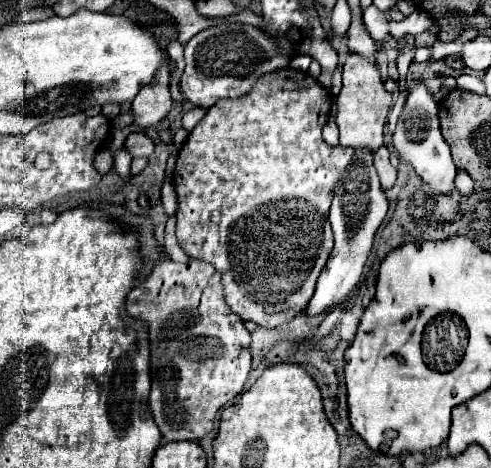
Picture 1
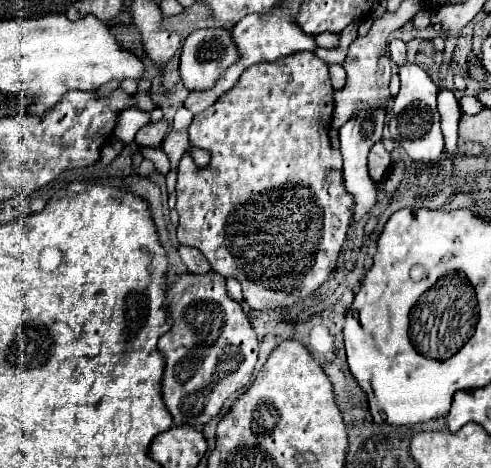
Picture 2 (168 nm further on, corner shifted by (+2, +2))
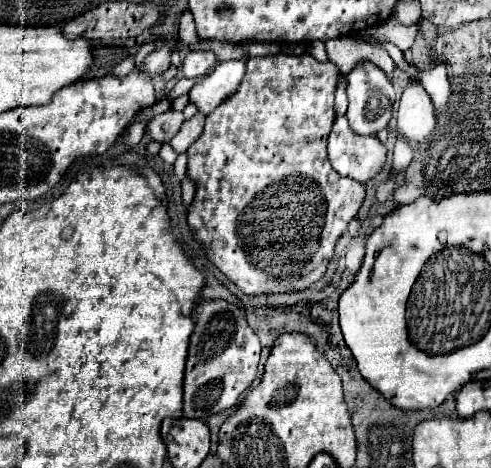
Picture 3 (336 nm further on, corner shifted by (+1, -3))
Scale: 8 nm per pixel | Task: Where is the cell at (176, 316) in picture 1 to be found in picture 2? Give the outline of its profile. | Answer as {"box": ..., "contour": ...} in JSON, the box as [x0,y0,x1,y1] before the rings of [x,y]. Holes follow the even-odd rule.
{"box":[158,271,258,429],"contour":[[[214,271],[206,275],[194,275],[194,273],[182,275],[166,291],[166,297],[168,297],[168,313],[174,325],[158,341],[158,349],[166,357],[166,371],[162,381],[164,403],[172,413],[176,425],[192,425],[196,429],[202,429],[208,421],[212,421],[220,413],[228,397],[232,397],[236,391],[248,385],[258,359],[258,339],[248,321],[248,315],[242,311],[242,305],[228,297],[224,277]]]}

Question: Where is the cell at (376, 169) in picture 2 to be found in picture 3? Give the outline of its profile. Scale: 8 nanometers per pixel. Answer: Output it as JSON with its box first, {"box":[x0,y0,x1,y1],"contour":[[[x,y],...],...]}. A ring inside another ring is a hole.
{"box":[329,116,387,184],"contour":[[[337,116],[329,134],[329,160],[339,174],[367,184],[385,166],[387,150],[379,138],[361,138],[353,134],[347,118]]]}

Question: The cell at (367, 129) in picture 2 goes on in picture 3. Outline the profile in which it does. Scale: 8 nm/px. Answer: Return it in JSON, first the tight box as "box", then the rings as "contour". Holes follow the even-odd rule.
{"box":[347,64,395,136],"contour":[[[357,64],[347,74],[347,96],[349,96],[349,108],[347,108],[347,120],[355,134],[359,136],[377,136],[383,128],[387,128],[393,104],[395,104],[395,90],[383,70],[375,64]]]}

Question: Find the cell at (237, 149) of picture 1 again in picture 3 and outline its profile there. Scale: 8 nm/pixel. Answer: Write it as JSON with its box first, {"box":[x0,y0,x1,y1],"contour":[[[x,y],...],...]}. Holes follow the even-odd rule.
{"box":[187,54,365,296],"contour":[[[273,54],[273,56],[261,56],[261,58],[249,58],[247,60],[247,72],[237,88],[237,94],[233,98],[227,98],[213,114],[205,118],[205,126],[201,136],[191,144],[187,150],[187,178],[195,182],[195,198],[187,212],[187,224],[197,240],[197,244],[203,248],[205,256],[213,262],[215,268],[219,268],[231,282],[235,282],[247,296],[267,296],[275,292],[297,292],[309,288],[313,282],[317,282],[325,270],[329,260],[335,254],[335,244],[343,236],[349,222],[357,216],[363,198],[365,188],[359,182],[353,182],[341,174],[337,174],[327,158],[327,136],[331,132],[331,126],[335,122],[335,110],[333,110],[333,92],[337,86],[337,74],[339,68],[333,62],[319,62],[311,54],[301,56],[289,56],[289,54]]]}

